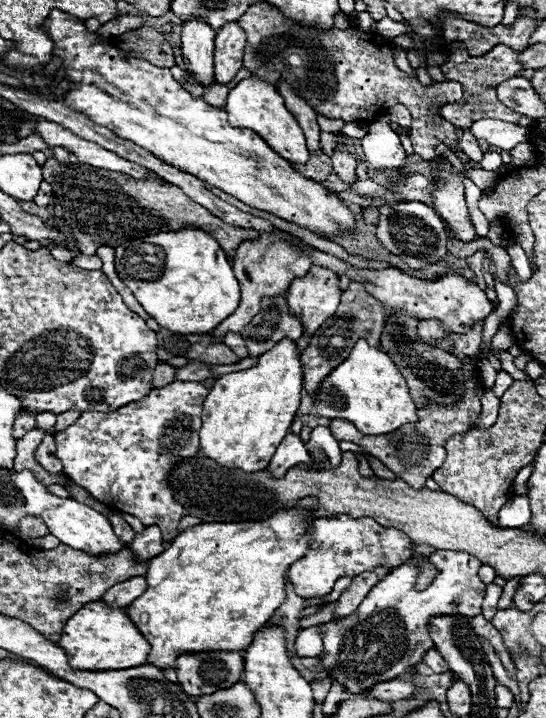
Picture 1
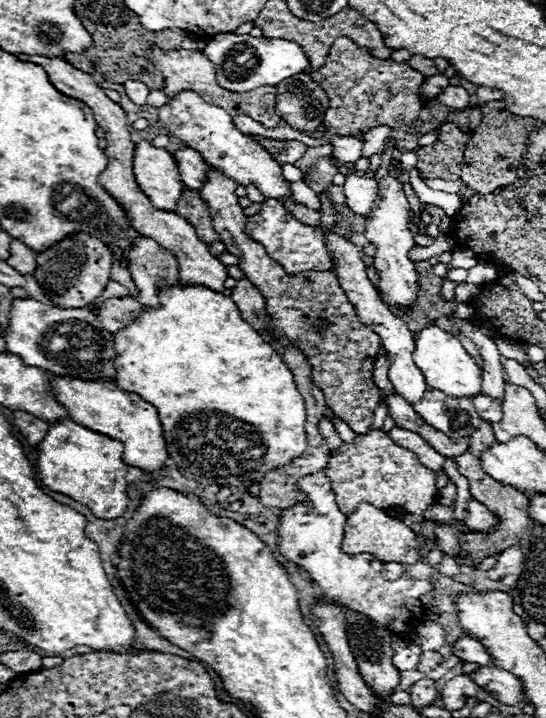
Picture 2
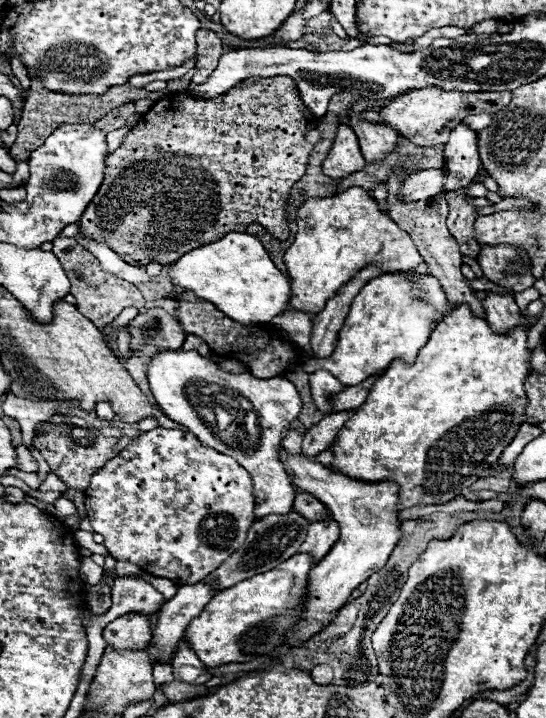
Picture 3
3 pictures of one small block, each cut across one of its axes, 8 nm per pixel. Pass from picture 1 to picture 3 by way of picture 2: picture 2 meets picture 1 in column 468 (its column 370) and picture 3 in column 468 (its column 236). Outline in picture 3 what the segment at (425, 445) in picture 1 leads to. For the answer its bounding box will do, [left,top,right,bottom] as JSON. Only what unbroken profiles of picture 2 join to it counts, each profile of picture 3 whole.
[446,188,480,260]

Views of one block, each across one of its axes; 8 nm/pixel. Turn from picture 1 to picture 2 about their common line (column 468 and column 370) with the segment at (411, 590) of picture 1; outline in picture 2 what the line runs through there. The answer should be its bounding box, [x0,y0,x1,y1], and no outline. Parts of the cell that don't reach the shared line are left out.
[278,472,432,636]

